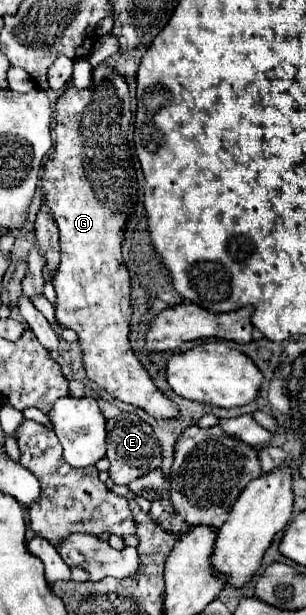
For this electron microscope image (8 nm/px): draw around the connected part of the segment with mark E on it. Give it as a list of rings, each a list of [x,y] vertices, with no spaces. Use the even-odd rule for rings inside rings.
[[[120,412],[118,418],[106,422],[106,458],[110,460],[110,478],[114,484],[130,484],[154,468],[160,468],[160,442],[156,442],[152,426],[138,418],[138,414]]]

